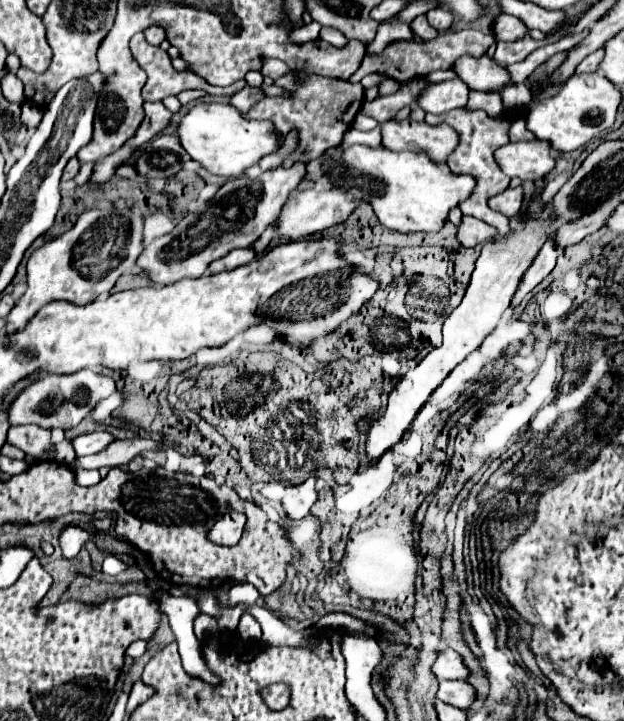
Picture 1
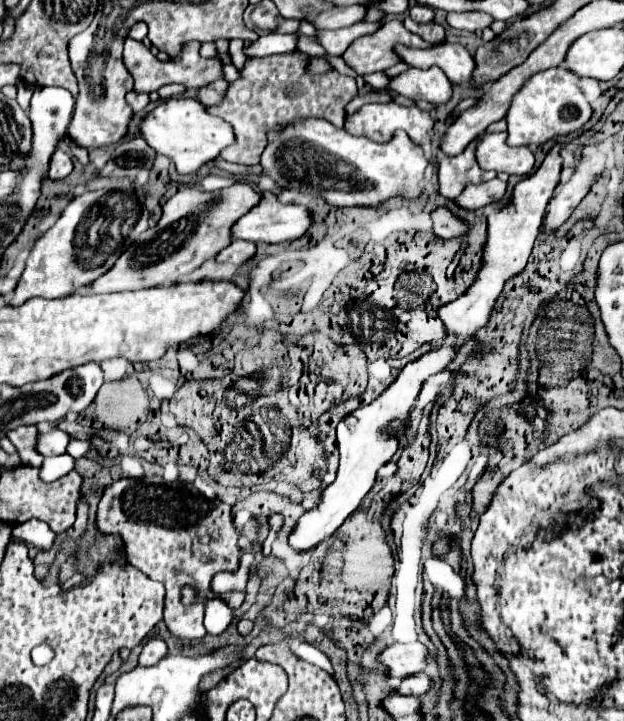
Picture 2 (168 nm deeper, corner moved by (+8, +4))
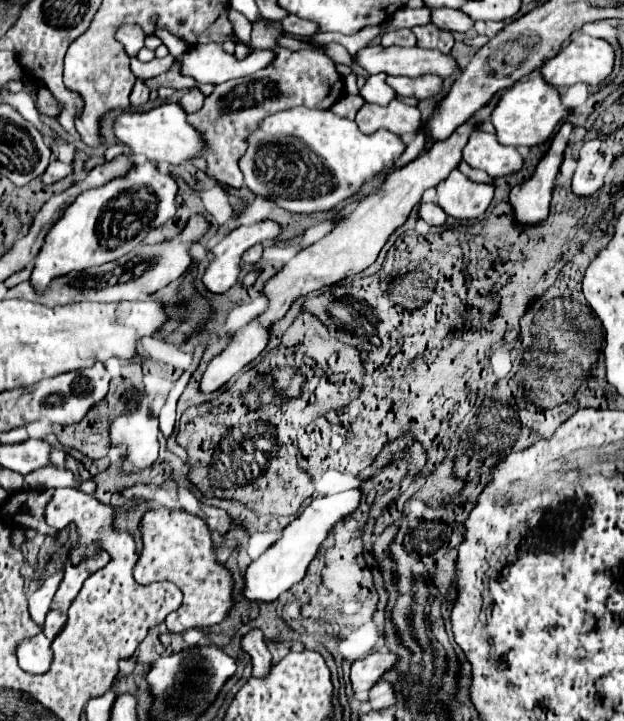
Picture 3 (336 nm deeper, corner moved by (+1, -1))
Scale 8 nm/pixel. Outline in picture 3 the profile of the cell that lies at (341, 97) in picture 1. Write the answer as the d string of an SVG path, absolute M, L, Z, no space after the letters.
M273 46L271 52L275 54L275 58L269 62L269 66L255 74L215 86L215 90L205 96L203 110L197 110L195 114L187 116L187 122L195 126L195 130L203 136L205 142L205 174L221 186L235 190L243 186L243 174L237 166L237 160L243 156L243 146L247 146L245 136L263 118L293 106L329 110L341 96L333 92L333 84L339 84L341 76L327 54L319 50L289 50L281 46Z

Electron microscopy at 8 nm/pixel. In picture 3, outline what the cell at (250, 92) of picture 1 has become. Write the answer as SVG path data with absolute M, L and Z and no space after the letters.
M191 88L189 92L185 92L177 102L179 102L179 106L187 112L187 114L191 114L191 112L195 112L195 110L199 110L201 106L203 106L203 94L197 90L197 88Z

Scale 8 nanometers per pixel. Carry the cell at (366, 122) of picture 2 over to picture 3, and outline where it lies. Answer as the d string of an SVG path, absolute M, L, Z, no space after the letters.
M391 100L385 106L363 104L355 116L355 122L363 134L371 134L379 128L391 130L395 134L415 134L421 124L421 114L415 106Z

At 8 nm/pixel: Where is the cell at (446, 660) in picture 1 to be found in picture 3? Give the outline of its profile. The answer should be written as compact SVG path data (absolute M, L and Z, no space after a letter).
M379 650L379 652L369 654L367 658L355 660L351 664L351 688L353 688L353 694L357 696L357 700L365 700L367 694L369 694L369 688L395 662L397 662L397 656L387 652L387 650Z

